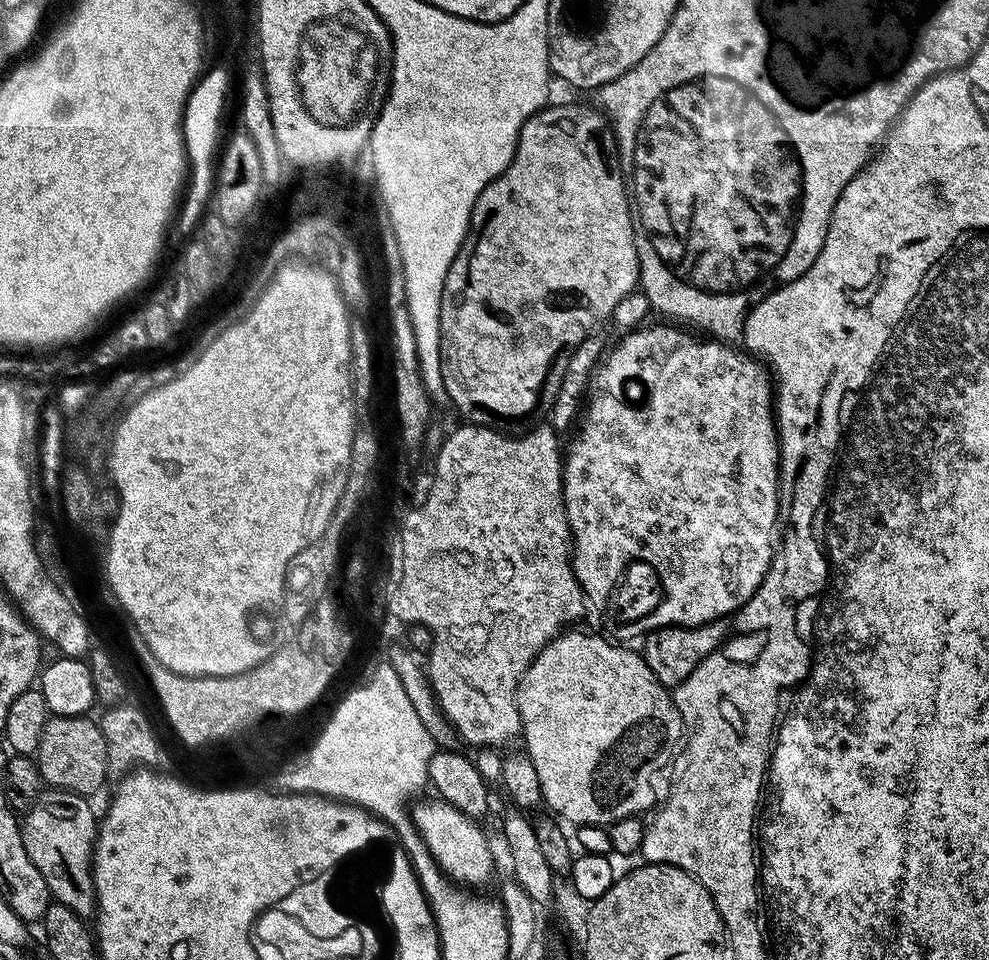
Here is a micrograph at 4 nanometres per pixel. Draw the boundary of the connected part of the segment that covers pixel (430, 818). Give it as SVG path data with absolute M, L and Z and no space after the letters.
M431 798L432 800L415 801L411 809L412 825L424 840L428 847L428 853L436 859L436 865L449 881L460 886L472 886L468 884L484 884L493 878L494 869L487 845L489 833L479 828L473 817L462 814L454 806L450 806L444 800Z

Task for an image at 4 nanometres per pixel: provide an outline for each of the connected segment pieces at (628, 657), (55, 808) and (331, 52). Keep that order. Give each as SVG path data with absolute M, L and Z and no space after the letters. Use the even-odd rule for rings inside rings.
M565 630L555 636L530 662L530 666L520 679L520 685L516 691L516 705L520 715L522 741L524 740L523 751L530 758L530 762L534 762L534 770L538 774L538 786L544 795L543 803L549 804L557 813L552 812L561 821L569 820L572 826L581 824L607 826L614 823L615 820L621 820L627 816L644 814L644 811L647 813L657 803L658 795L656 796L656 788L652 783L655 782L656 775L663 768L665 771L677 755L685 737L684 723L680 717L678 706L672 700L671 691L660 684L658 678L654 678L654 670L650 670L647 659L639 651L637 651L638 653L631 652L628 646L621 646L611 639L603 640L600 636L587 636L584 632L572 631L576 630Z
M49 787L41 791L30 808L23 813L20 833L30 854L30 862L38 866L38 874L46 878L53 901L70 906L74 914L88 918L96 910L96 887L92 877L92 849L96 847L98 816L92 813L89 797L65 789Z
M304 48L308 60L304 60L304 72L296 76L297 86L305 110L315 121L348 120L356 112L362 90L370 90L373 85L370 81L376 74L370 67L373 55L368 48ZM308 52L316 52L316 56L308 56ZM348 52L352 52L352 60L348 60Z

